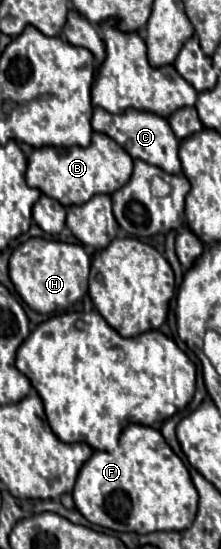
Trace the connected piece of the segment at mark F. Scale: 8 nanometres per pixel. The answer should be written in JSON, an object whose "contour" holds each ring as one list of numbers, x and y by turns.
{"contour":[[126,426,118,452,94,452,74,486,76,510,92,524,116,532,180,532,196,518,196,488,182,460,150,426]]}

